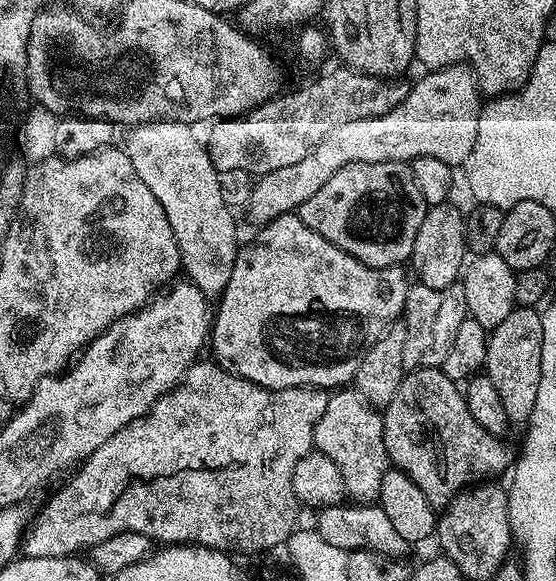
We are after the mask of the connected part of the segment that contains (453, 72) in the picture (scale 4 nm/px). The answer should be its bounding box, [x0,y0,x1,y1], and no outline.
[249,64,483,222]

